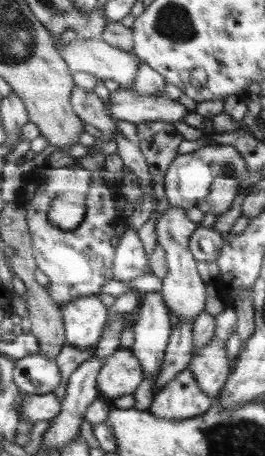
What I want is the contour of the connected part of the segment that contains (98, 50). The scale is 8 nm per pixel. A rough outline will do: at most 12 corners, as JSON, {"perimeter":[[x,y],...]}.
{"perimeter":[[52,35],[72,73],[113,79],[126,89],[139,56],[103,39],[63,44]]}

